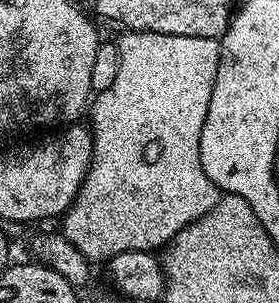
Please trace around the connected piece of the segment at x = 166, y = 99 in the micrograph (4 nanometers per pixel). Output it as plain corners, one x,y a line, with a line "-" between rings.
129,30
118,35
120,63
117,76
114,77
113,84
109,88
94,95
89,106
89,118
91,114
89,129
93,140
91,167
87,170
87,175
77,192
75,202
61,218
61,223
63,222
61,233
68,238
74,248
81,252
82,256
87,258
89,263
106,263
113,256
130,250
158,251
173,241
186,226
193,224
201,216
205,216
218,204
221,191
213,184
213,180
209,180
209,176
205,176
205,168
201,168
201,128
205,124
205,116
209,112
209,96
213,96
213,84
217,80
219,44
220,39
217,38
171,36
161,32
133,32

